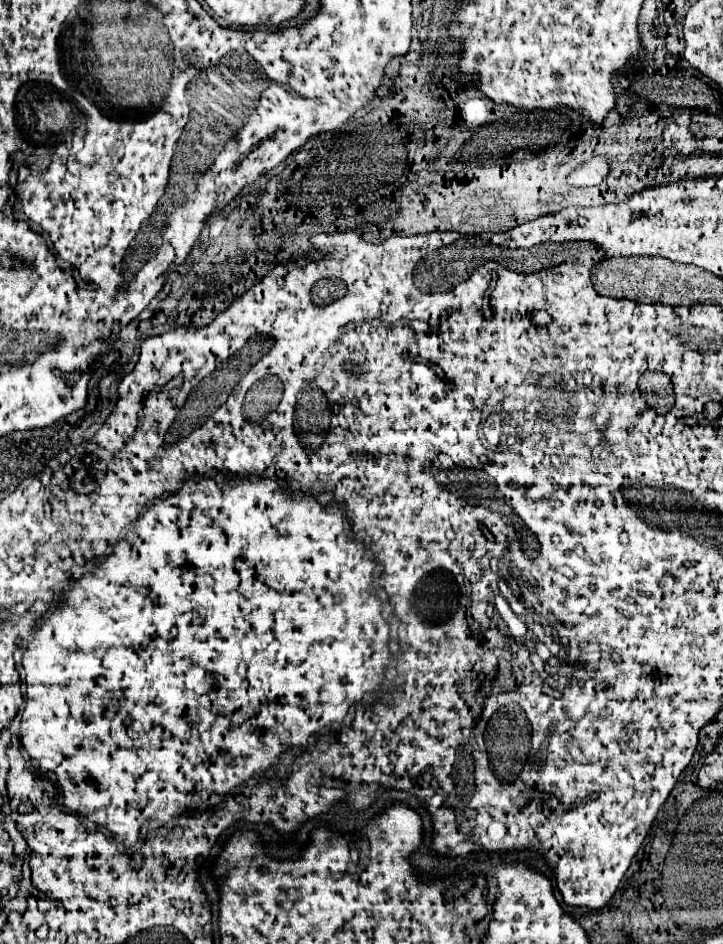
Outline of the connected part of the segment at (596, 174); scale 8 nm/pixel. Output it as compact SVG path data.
M594 156L592 160L580 164L572 174L568 174L566 182L572 188L586 188L586 186L596 186L608 176L610 164L606 156Z

